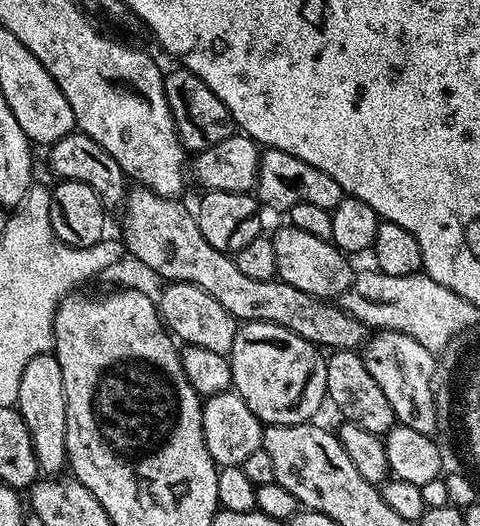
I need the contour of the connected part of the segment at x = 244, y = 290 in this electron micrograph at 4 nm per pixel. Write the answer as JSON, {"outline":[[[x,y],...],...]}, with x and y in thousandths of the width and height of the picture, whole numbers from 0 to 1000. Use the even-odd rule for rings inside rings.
{"outline":[[[275,359],[260,378],[260,397],[254,401],[252,413],[256,413],[252,452],[260,462],[263,481],[271,489],[275,483],[294,504],[308,506],[319,519],[348,529],[340,532],[350,538],[392,536],[435,555],[435,563],[444,563],[444,570],[452,570],[452,578],[460,578],[460,586],[469,586],[469,593],[477,593],[500,614],[567,612],[585,624],[602,624],[602,631],[654,650],[667,662],[683,658],[679,663],[690,669],[702,665],[746,667],[769,641],[767,622],[696,572],[654,567],[644,563],[644,555],[627,555],[627,548],[610,548],[610,540],[594,540],[573,529],[538,536],[521,525],[506,523],[502,510],[494,510],[483,485],[463,483],[452,471],[444,471],[444,464],[435,464],[435,456],[427,456],[427,449],[419,449],[419,433],[404,405],[396,397],[390,401],[365,376],[346,376],[317,361]]]}

